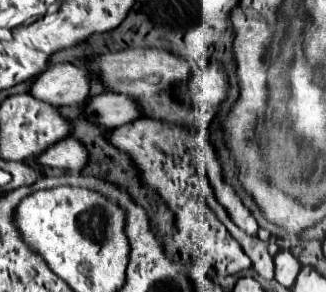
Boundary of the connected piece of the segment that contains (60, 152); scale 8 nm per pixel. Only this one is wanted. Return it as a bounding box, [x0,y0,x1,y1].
[26,139,90,173]

